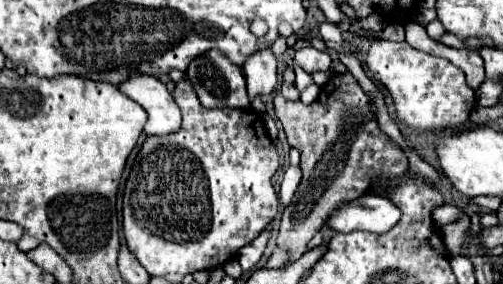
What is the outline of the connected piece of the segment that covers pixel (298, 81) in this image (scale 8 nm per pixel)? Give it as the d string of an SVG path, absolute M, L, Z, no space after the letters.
M293 61L293 68L295 72L295 85L299 91L303 91L313 79L311 79L311 75L309 75L307 71L303 71L295 61Z

